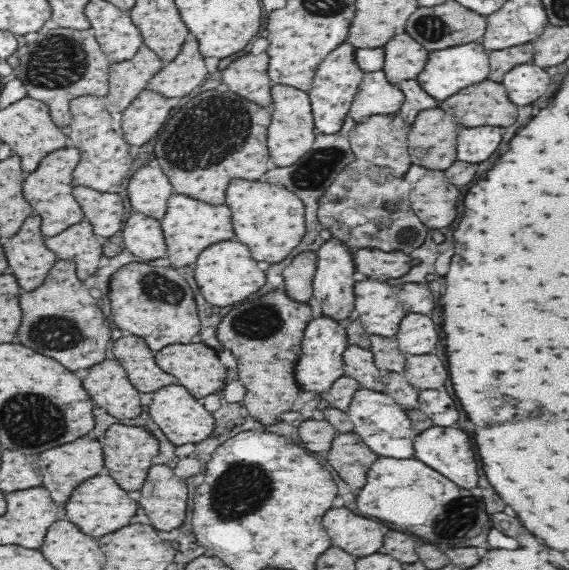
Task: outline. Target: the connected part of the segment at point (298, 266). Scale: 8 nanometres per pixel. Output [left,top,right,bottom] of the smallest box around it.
[284,251,317,302]

